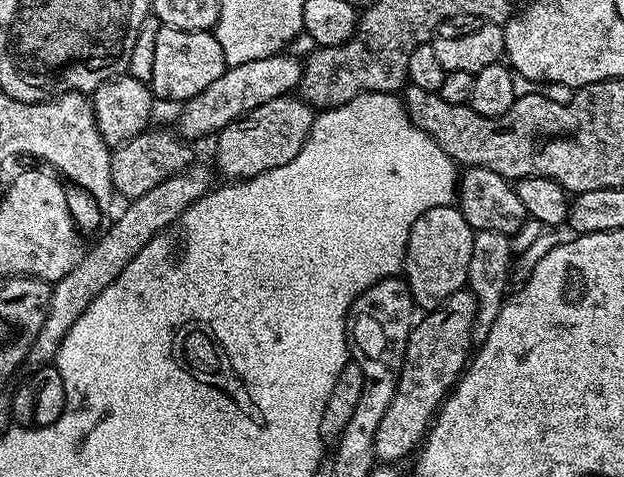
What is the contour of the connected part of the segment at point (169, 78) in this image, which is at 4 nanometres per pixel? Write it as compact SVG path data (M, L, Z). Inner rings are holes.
M162 26L159 34L155 34L155 63L147 83L158 101L184 102L195 98L195 94L203 94L203 90L207 90L215 78L225 73L226 67L223 48L212 31L179 30Z

